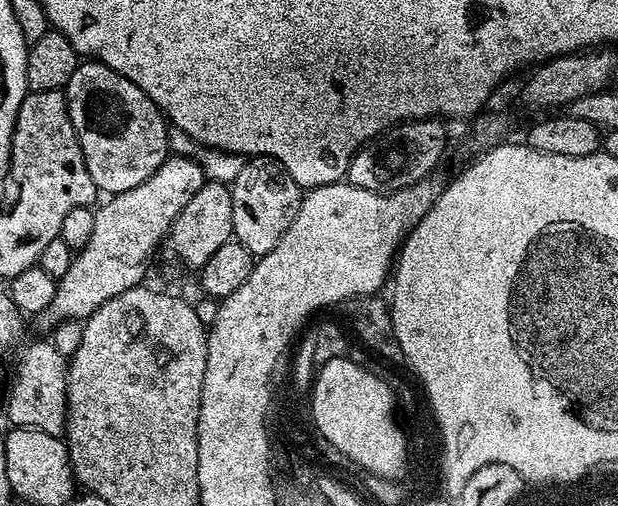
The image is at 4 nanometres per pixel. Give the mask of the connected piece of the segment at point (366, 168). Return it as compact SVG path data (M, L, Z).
M416 118L413 122L399 122L389 130L378 135L373 142L367 142L354 153L350 160L350 173L348 181L356 188L376 190L379 192L393 192L416 184L422 178L431 177L446 150L446 126L445 121L438 118Z

